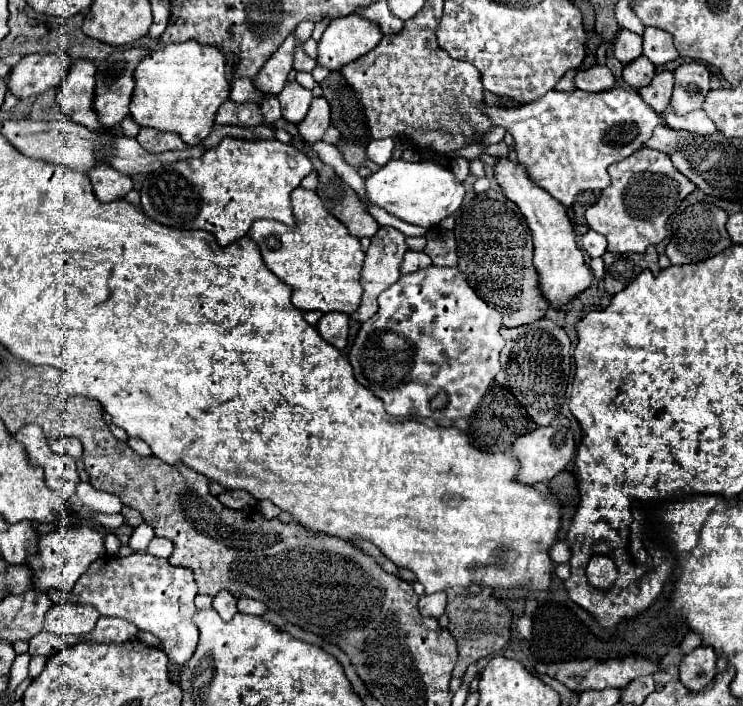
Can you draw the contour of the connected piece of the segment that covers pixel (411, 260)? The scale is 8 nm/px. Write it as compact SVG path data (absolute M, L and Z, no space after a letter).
M407 252L403 266L401 266L401 272L411 274L421 268L427 268L427 266L431 266L431 258L425 252Z

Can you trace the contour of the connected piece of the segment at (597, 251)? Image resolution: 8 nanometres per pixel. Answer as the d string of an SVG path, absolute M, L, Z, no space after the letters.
M589 230L587 234L581 236L581 248L591 256L591 258L597 258L597 256L603 256L605 254L605 248L607 248L607 242L601 234L595 234L593 230Z

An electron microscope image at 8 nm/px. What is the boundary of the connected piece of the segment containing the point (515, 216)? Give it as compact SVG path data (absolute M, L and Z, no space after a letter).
M495 190L477 194L471 204L455 214L453 232L457 240L459 270L465 274L477 296L503 314L503 326L517 328L545 316L549 302L539 288L539 274L531 260L531 230L515 202Z

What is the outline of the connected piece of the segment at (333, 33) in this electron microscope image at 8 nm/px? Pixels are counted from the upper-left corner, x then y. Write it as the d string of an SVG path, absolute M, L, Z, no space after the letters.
M357 14L335 18L317 44L317 62L327 70L337 72L355 58L373 50L381 36L379 26L359 18Z

